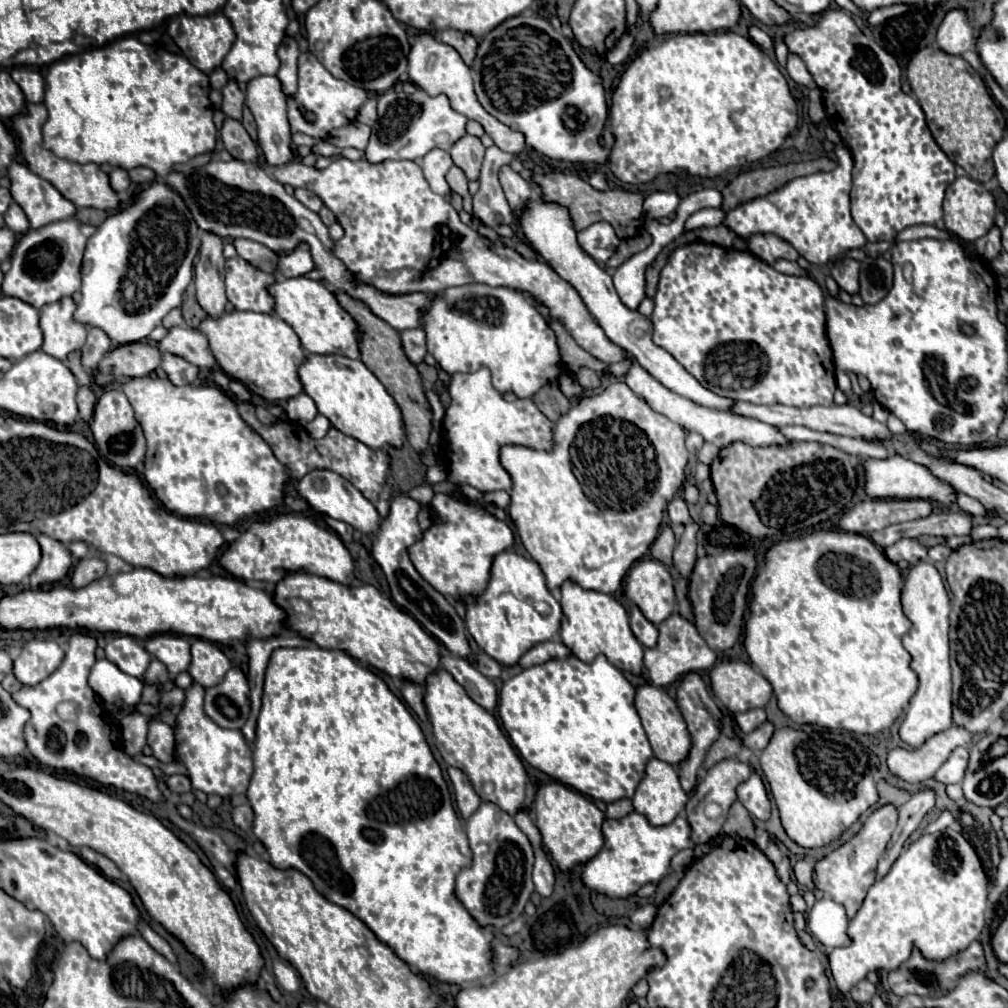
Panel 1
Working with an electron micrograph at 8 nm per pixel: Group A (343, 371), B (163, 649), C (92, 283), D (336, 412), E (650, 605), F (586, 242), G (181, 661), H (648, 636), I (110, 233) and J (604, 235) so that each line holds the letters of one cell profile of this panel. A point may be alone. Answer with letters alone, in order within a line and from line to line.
A D
B G
C I
E
F J
H

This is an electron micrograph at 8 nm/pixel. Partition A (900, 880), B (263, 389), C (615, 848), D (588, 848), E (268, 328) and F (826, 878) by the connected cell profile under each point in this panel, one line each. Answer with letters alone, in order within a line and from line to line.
A
B E
C
D
F

